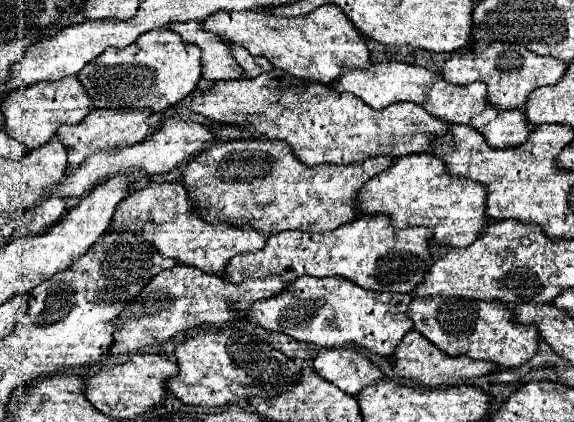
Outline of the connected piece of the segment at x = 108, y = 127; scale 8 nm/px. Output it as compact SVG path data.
M97 108L97 110L89 112L81 124L75 124L75 126L63 124L57 130L57 136L63 142L63 146L67 148L69 170L77 168L85 160L85 156L89 156L97 148L135 144L135 142L145 140L147 136L151 136L155 132L155 128L149 124L149 118L151 118L151 110L147 110L147 108L145 110L135 110L135 108L119 108L119 110L107 108L105 110L105 108Z

